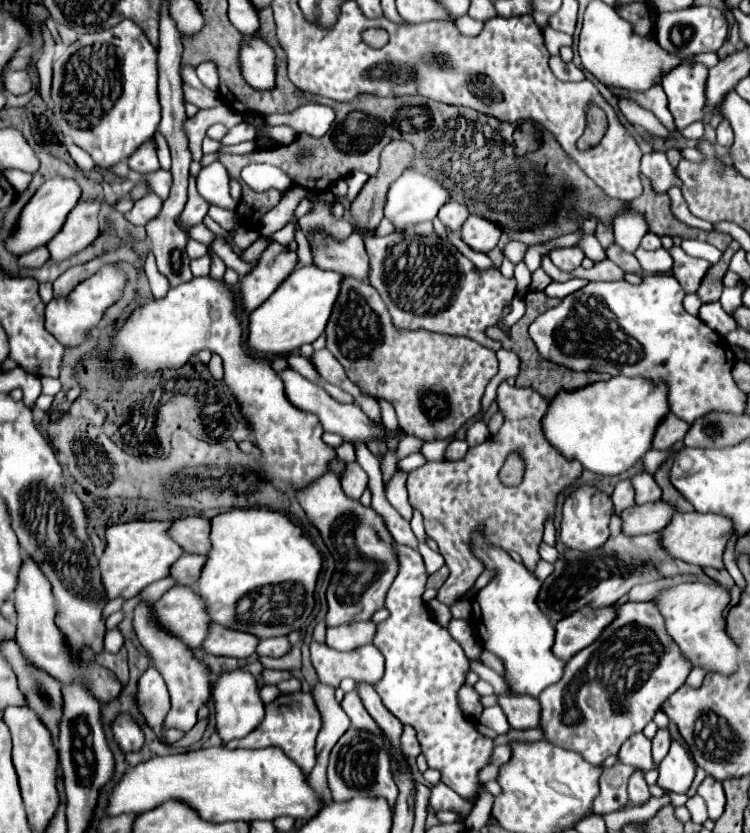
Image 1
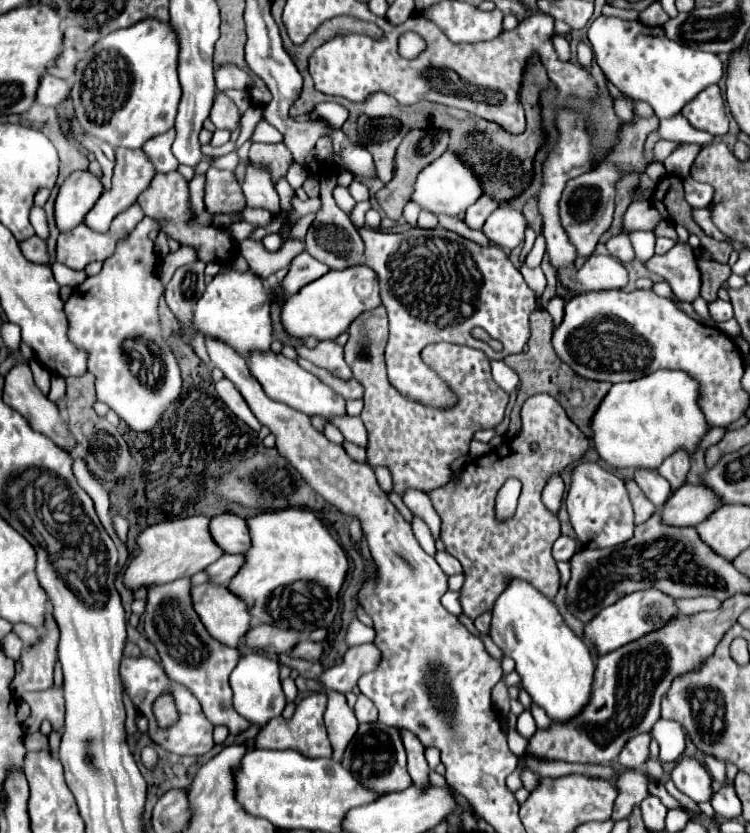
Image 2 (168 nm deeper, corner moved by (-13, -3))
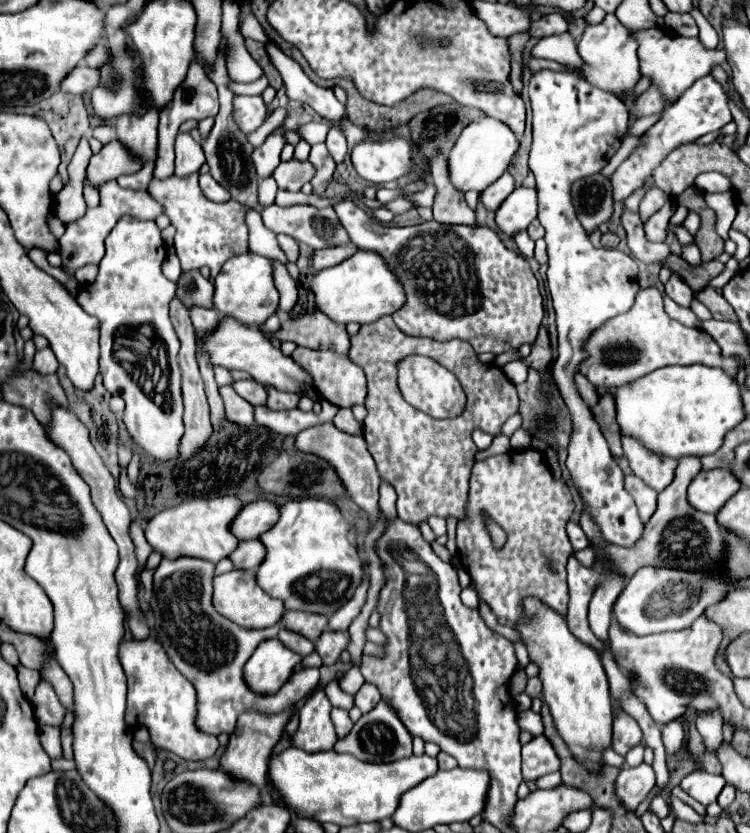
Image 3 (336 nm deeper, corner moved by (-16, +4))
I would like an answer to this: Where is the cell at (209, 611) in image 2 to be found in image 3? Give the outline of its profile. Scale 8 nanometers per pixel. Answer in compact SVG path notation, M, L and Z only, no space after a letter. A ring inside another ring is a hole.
M234 569L230 573L218 575L214 581L214 605L216 611L230 621L236 621L238 625L252 627L252 629L262 629L262 627L272 627L280 623L282 613L284 613L284 603L270 597L258 583L256 583L256 573L254 571L242 571Z

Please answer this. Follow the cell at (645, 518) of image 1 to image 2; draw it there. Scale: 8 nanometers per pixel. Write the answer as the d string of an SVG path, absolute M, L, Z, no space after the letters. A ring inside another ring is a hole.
M683 484L661 508L661 522L667 526L697 526L711 510L715 510L719 500L705 486Z

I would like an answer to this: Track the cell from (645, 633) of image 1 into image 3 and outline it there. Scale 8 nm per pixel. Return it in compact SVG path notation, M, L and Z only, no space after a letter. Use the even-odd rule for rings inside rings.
M540 735L522 747L522 775L524 779L536 781L542 775L560 769L560 759L552 749L550 741Z

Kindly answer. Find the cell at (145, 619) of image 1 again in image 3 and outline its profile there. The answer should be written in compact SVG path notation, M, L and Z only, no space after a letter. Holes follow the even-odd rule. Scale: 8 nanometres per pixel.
M198 557L166 559L154 573L154 595L150 607L156 619L156 633L164 645L170 661L196 689L196 727L208 735L232 733L236 719L246 709L260 709L262 713L278 713L292 703L306 699L318 685L320 671L294 671L288 681L274 695L258 695L244 681L244 663L254 649L278 635L278 625L264 629L240 627L222 617L212 605L212 579L216 565Z

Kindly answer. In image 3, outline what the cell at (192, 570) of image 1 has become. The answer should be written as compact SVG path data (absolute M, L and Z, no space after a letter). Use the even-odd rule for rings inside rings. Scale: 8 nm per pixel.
M250 539L250 541L240 541L236 551L230 555L232 563L236 569L258 569L258 565L266 557L266 547L262 545L260 539Z

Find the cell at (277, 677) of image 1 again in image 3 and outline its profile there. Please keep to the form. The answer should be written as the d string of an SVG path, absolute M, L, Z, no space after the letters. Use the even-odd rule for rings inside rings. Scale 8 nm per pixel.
M336 681L328 683L328 687L326 687L324 691L326 691L326 695L328 695L328 699L330 699L330 703L332 703L334 707L344 709L344 711L350 711L350 709L354 707L354 697L348 695L348 693L344 693L344 691L338 687Z

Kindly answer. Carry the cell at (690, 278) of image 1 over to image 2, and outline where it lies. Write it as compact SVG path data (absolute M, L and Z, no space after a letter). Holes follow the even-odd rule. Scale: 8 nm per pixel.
M675 244L667 254L653 256L645 264L651 272L663 276L671 284L673 294L681 302L693 302L701 292L701 270L697 256L689 244Z

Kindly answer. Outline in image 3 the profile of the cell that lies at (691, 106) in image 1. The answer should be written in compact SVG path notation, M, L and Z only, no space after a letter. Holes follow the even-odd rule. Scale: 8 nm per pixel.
M700 77L692 87L688 87L678 99L676 103L672 103L660 117L660 121L656 121L640 139L640 145L630 153L630 157L616 169L616 173L612 175L612 199L614 201L624 201L628 199L634 191L642 189L646 179L652 175L652 171L666 159L666 155L676 149L682 143L692 143L696 139L700 139L706 133L718 131L720 127L728 125L732 121L730 109L728 109L728 101L726 95L722 91L722 85L712 77Z

